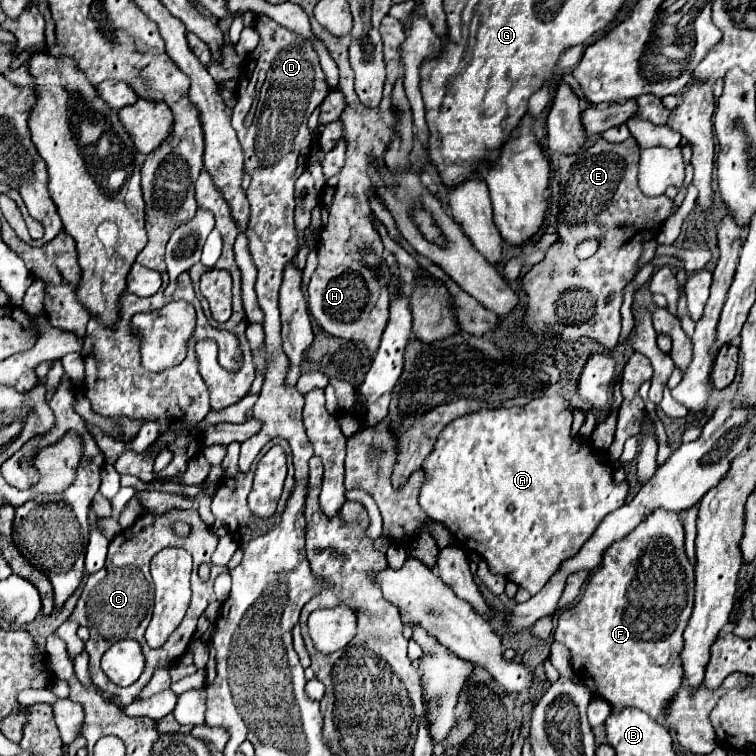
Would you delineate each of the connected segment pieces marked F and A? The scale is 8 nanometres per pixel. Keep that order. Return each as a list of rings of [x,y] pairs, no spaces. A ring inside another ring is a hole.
[[[655,509],[635,527],[635,531],[605,551],[599,569],[589,577],[577,605],[559,615],[553,641],[563,643],[571,651],[571,667],[575,677],[589,689],[593,697],[605,699],[613,713],[619,713],[625,707],[637,707],[653,721],[661,721],[669,701],[673,695],[677,695],[683,683],[683,631],[691,617],[695,595],[693,565],[685,555],[683,539],[685,533],[677,513]],[[671,597],[677,597],[677,605],[663,605],[663,599],[667,603]]]
[[[553,395],[553,397],[533,399],[531,403],[527,403],[523,407],[481,409],[481,411],[469,413],[465,417],[457,417],[453,423],[449,423],[441,431],[441,435],[437,437],[437,445],[433,447],[431,455],[423,463],[425,479],[423,479],[423,485],[419,489],[421,509],[433,521],[443,523],[459,543],[463,543],[467,549],[479,553],[485,559],[485,563],[489,565],[491,573],[501,575],[501,577],[517,583],[519,587],[525,587],[531,595],[535,595],[535,593],[539,593],[543,589],[543,585],[551,579],[551,575],[555,575],[561,569],[561,563],[571,559],[585,545],[585,541],[593,535],[593,531],[599,527],[603,517],[609,515],[611,511],[623,507],[625,499],[629,495],[629,483],[627,481],[625,483],[615,483],[613,465],[611,465],[609,457],[603,451],[593,449],[589,441],[579,439],[577,435],[571,435],[571,411],[573,411],[573,407],[561,395]]]

